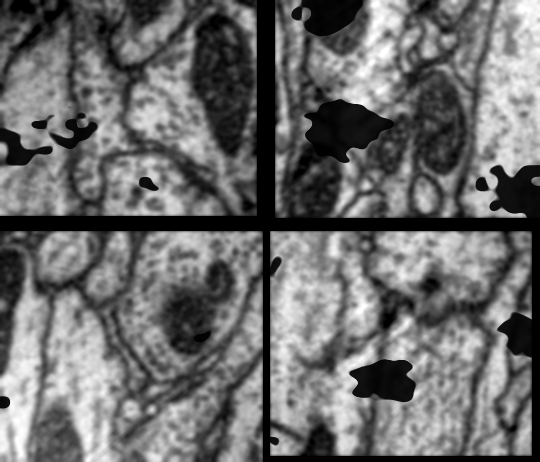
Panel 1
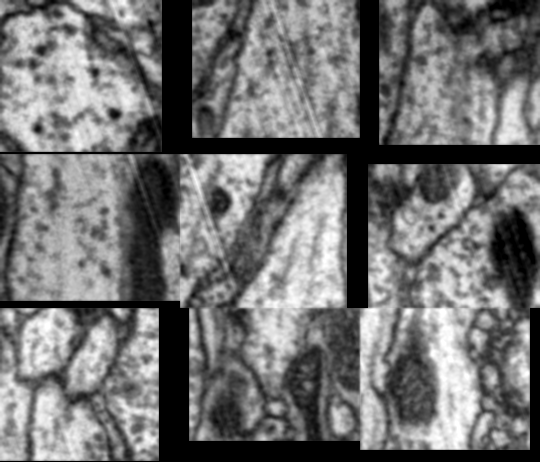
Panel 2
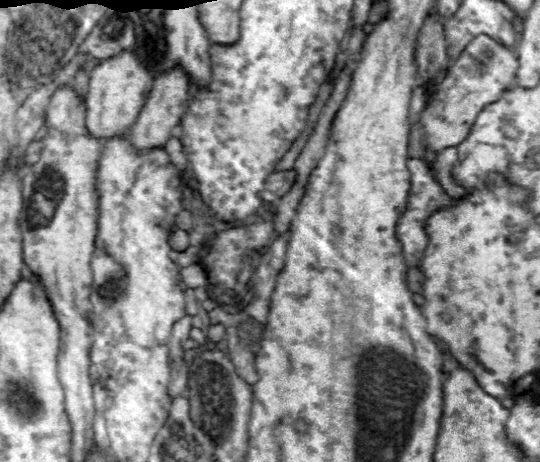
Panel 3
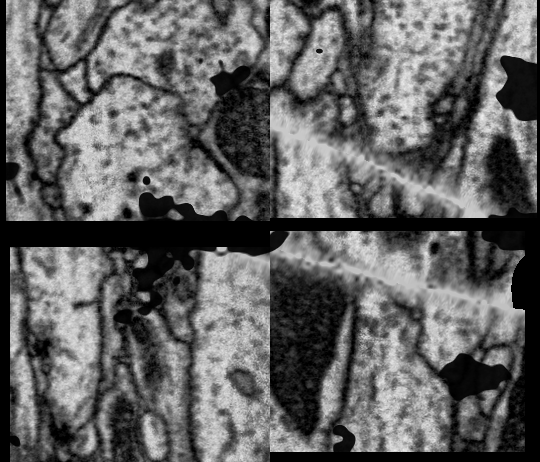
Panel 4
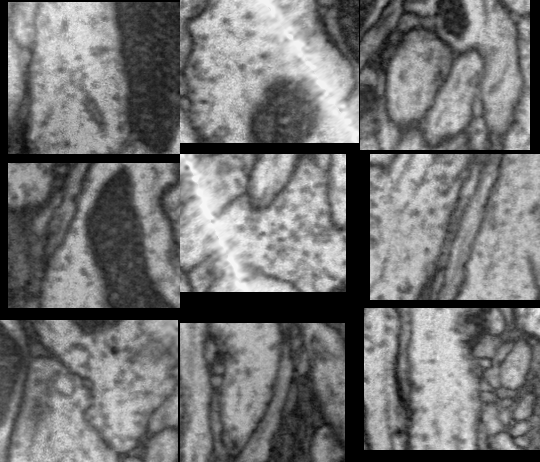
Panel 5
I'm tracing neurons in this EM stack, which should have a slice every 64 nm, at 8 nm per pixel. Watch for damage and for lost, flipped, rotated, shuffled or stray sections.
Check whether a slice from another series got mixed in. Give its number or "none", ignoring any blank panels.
none

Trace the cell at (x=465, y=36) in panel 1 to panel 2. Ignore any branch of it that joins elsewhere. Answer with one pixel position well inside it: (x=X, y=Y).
(x=206, y=113)

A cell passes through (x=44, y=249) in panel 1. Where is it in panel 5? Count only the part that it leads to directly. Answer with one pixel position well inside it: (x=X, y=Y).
(x=418, y=68)

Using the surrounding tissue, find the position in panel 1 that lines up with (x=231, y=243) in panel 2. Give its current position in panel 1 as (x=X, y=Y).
(x=237, y=319)

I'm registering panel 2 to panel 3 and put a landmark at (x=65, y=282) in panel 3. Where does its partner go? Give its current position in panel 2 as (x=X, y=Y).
(x=362, y=378)

